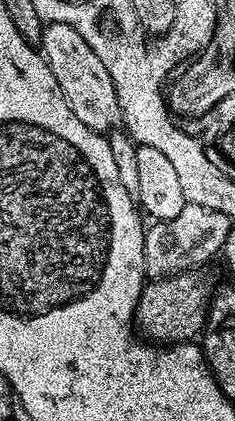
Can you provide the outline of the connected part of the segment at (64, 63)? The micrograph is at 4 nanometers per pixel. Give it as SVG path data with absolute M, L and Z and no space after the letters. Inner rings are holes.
M50 22L43 27L38 46L50 64L50 72L54 72L54 80L58 80L58 88L62 88L62 96L66 96L66 104L70 104L70 112L74 112L74 116L78 116L78 120L82 120L82 124L86 124L91 130L111 131L113 129L111 126L115 122L117 125L120 118L120 107L116 104L114 80L110 80L110 72L106 72L106 64L102 64L102 60L92 51L90 44L86 44L86 40L82 40L80 33L74 28L70 28L70 24Z

